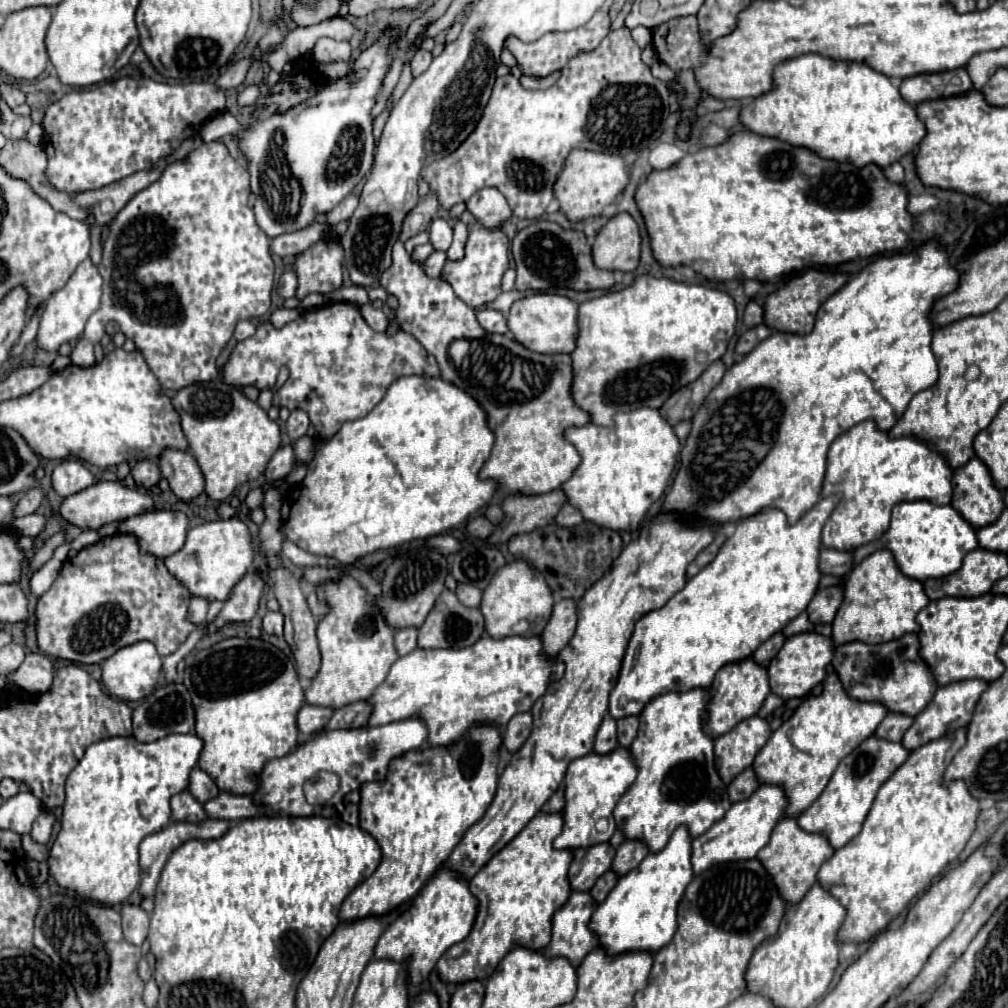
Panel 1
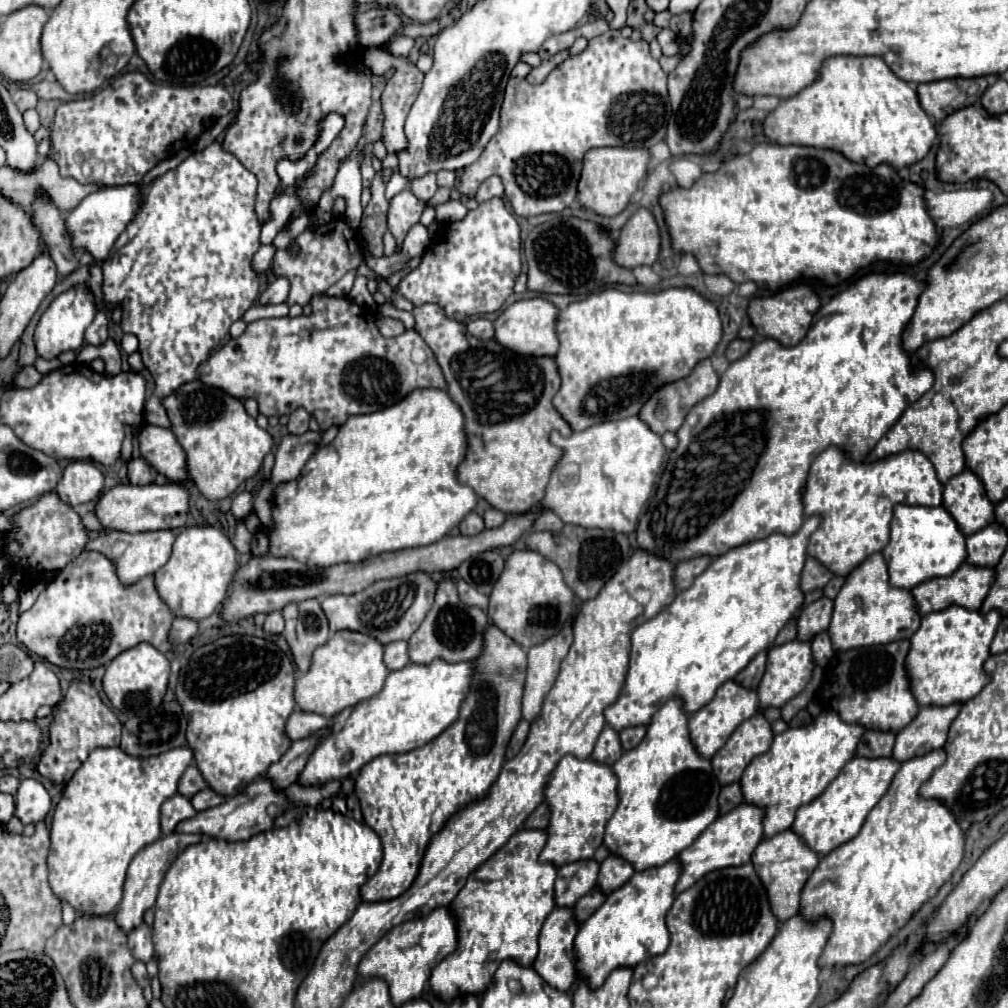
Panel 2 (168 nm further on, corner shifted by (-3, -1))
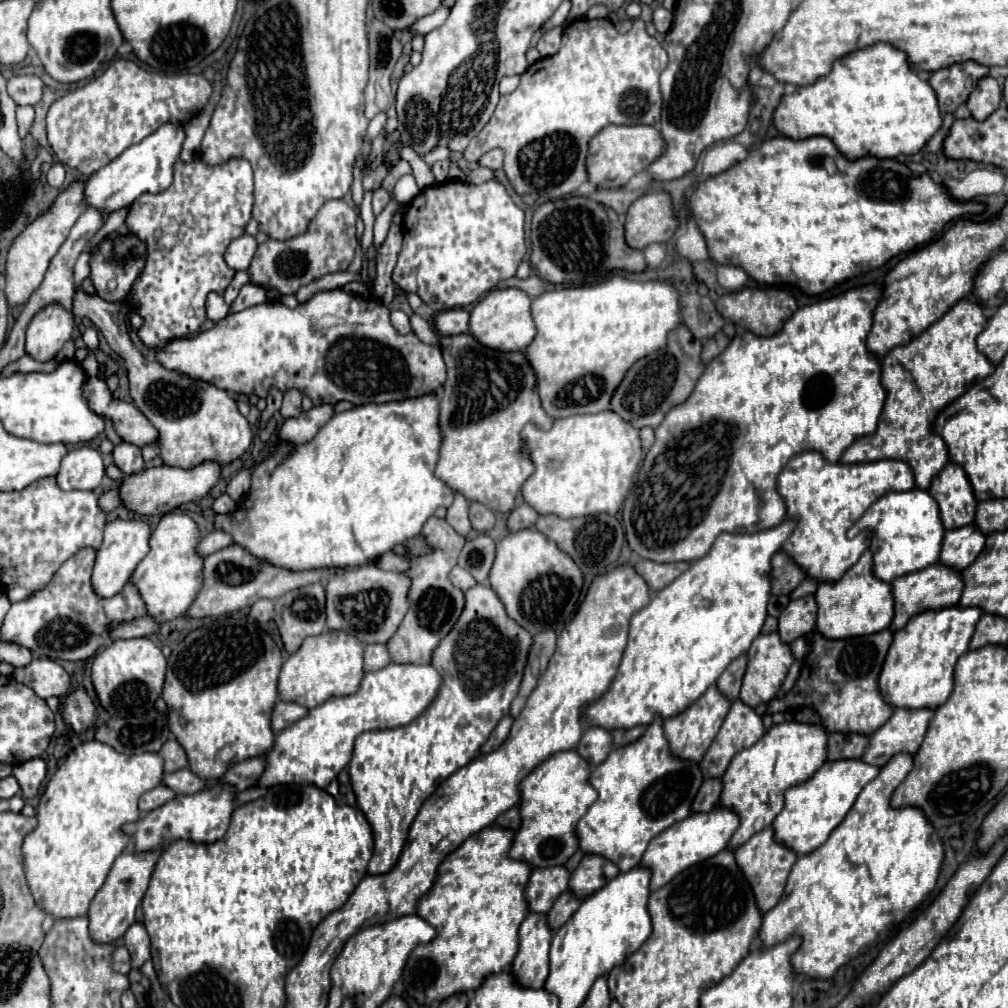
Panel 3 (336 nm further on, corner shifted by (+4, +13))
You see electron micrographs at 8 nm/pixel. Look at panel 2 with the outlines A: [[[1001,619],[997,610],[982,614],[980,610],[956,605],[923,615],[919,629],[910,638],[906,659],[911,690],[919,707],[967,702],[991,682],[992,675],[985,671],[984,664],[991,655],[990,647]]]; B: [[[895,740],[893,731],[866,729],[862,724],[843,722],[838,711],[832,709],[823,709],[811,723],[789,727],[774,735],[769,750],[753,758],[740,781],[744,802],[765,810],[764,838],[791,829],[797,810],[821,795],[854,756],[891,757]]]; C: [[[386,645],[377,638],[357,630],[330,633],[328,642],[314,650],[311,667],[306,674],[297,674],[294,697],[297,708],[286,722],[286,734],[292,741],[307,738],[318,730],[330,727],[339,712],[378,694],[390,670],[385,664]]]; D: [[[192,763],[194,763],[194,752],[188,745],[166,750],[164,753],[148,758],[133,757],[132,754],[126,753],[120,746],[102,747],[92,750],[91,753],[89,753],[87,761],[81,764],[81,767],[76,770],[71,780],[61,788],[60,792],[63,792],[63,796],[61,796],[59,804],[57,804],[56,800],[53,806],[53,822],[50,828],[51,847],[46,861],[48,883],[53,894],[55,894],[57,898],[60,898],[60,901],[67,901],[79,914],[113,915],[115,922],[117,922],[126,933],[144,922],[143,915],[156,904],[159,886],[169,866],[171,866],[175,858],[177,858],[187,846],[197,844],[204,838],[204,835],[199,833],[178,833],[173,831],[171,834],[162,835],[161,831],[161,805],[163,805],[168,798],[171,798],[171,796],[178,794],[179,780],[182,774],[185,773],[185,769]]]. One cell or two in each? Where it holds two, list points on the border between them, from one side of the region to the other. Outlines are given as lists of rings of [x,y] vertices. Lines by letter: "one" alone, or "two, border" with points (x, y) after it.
A: one
B: two, border (866, 729), (856, 746), (856, 755)
C: two, border (297, 708), (321, 713), (331, 719)
D: two, border (162, 836), (145, 845), (129, 862), (122, 888), (122, 897), (114, 914)

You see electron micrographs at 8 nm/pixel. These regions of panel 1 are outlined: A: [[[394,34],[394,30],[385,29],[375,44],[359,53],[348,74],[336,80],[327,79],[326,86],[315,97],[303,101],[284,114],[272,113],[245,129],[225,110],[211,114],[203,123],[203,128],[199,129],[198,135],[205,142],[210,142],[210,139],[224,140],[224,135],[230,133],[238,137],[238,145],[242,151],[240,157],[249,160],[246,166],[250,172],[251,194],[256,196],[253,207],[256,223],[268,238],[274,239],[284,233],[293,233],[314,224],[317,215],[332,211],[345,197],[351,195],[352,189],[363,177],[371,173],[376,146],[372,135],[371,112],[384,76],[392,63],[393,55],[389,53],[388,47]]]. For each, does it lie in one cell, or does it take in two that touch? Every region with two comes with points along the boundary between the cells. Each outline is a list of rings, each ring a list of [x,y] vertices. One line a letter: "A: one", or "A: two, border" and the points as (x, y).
A: one

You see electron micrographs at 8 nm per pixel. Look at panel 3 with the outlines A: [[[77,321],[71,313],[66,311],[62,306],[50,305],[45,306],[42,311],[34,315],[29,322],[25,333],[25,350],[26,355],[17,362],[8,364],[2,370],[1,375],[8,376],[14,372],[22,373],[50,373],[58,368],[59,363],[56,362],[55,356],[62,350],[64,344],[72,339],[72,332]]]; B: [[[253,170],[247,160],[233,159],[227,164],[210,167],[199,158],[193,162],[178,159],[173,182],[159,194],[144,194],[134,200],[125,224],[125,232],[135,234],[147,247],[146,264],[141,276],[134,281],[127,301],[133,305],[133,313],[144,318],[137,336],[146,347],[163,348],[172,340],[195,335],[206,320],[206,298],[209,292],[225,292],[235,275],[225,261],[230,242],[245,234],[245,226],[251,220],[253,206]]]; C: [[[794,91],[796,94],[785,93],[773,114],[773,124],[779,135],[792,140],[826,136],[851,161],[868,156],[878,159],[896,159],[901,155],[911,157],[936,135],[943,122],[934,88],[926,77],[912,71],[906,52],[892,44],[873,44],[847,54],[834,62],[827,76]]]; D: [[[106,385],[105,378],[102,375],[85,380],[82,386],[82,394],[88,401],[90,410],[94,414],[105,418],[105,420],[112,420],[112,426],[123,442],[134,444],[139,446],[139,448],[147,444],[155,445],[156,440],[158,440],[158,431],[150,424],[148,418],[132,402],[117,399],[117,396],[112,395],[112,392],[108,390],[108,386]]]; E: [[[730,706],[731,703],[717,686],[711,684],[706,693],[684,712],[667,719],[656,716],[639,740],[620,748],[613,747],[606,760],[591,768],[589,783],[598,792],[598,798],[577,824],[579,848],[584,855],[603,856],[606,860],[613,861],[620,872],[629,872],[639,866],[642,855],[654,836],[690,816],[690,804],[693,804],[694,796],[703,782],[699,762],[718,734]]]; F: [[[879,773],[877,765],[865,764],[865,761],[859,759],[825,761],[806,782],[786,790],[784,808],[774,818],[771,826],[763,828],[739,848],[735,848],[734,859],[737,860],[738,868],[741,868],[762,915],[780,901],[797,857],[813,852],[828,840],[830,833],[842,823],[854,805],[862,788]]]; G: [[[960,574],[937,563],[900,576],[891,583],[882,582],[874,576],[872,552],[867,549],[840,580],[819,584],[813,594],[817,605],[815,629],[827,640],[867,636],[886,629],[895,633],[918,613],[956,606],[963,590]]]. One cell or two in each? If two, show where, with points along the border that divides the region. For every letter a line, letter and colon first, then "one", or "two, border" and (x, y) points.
A: two, border (26, 355), (38, 361), (54, 359)
B: one
C: one
D: one
E: two, border (663, 719), (662, 731), (671, 753), (680, 759), (689, 759), (698, 763)
F: two, border (771, 826), (773, 837), (779, 843), (791, 849), (797, 856)
G: two, border (890, 583), (890, 591), (893, 597), (893, 615), (888, 626), (889, 628)

